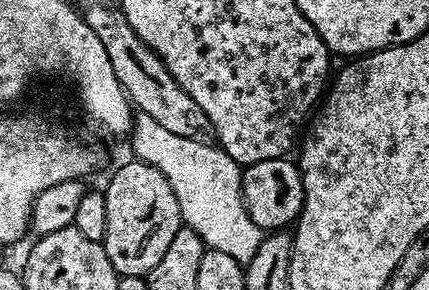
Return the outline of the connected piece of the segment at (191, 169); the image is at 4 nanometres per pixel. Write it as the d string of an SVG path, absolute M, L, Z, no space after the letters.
M135 114L132 122L132 149L135 160L158 167L170 183L178 199L180 216L187 228L195 231L203 239L207 248L222 251L231 258L247 263L258 251L262 240L262 230L250 219L242 199L240 186L241 166L219 144L194 143L194 139L182 139L154 123L150 115Z

